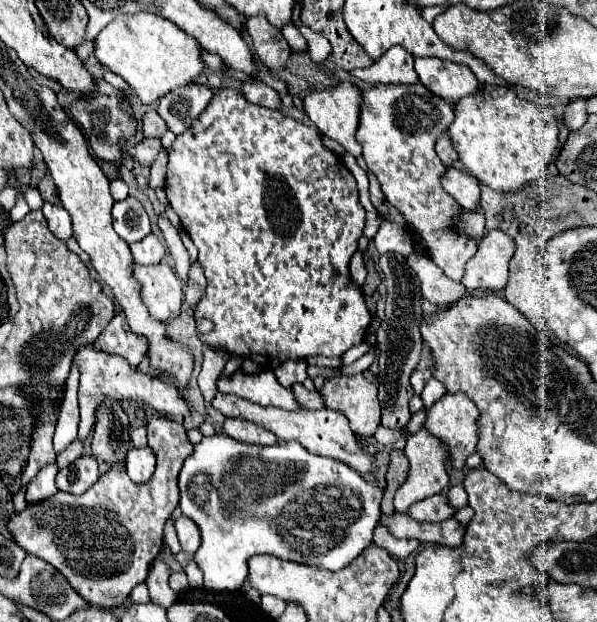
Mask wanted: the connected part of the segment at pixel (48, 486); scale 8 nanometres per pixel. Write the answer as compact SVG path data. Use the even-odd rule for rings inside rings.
M55 462L45 464L27 486L27 502L37 502L39 498L47 498L55 494L57 492L57 486L55 486L57 472L59 472L59 466Z

